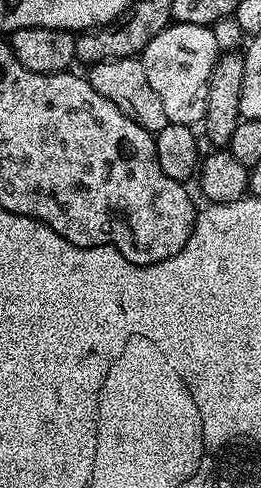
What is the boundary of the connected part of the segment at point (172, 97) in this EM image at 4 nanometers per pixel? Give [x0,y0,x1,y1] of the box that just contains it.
[141,22,220,127]

